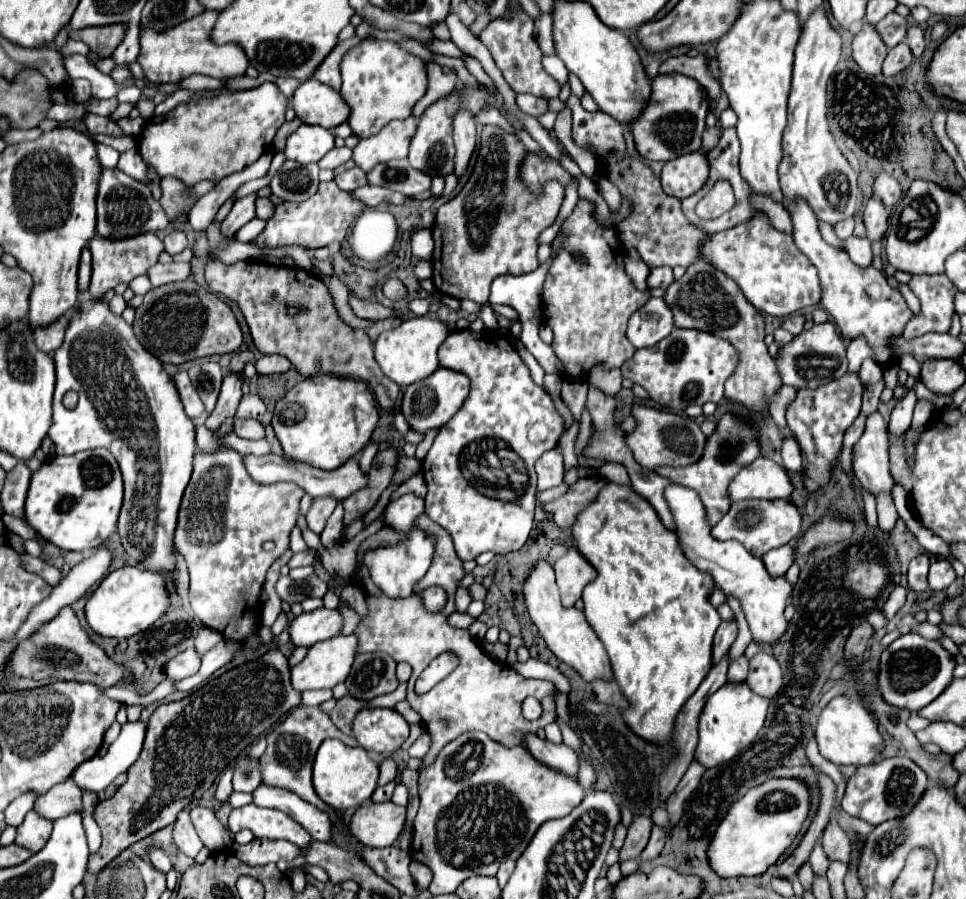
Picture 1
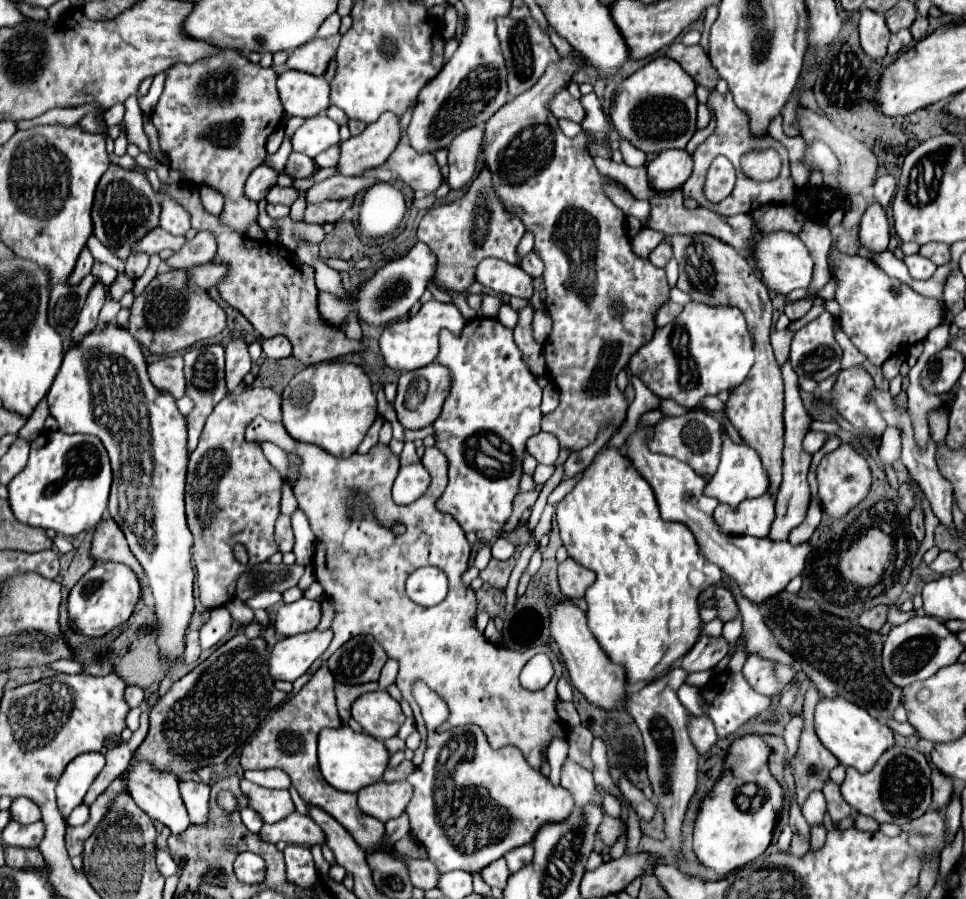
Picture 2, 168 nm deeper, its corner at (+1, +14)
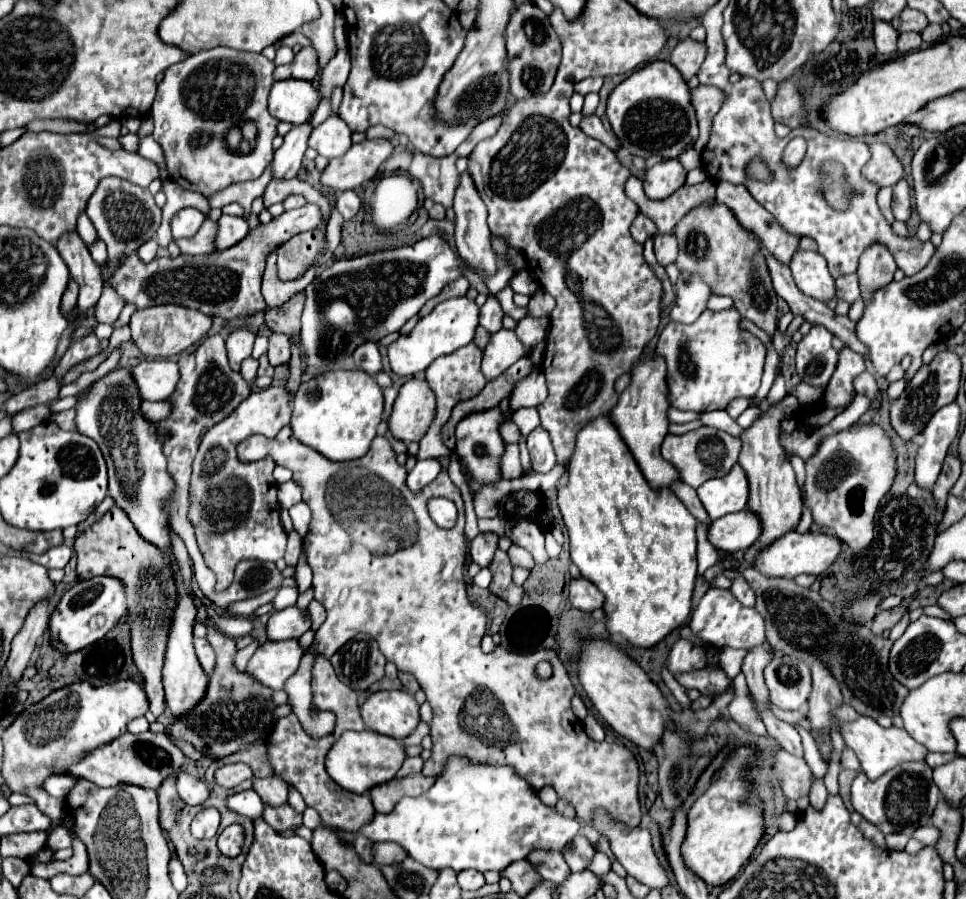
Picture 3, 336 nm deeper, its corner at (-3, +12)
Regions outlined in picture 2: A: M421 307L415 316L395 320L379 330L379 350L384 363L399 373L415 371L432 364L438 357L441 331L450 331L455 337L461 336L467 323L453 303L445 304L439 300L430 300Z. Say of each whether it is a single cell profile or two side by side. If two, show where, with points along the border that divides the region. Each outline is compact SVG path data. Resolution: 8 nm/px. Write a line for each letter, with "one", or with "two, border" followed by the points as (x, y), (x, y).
A: one

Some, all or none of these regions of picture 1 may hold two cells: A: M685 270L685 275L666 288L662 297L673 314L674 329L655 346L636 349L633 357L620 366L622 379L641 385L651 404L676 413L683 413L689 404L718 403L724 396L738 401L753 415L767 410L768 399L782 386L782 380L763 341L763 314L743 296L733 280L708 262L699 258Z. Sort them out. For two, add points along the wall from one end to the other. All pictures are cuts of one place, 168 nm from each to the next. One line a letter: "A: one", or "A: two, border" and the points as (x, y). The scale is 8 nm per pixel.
A: two, border (674, 328), (700, 329), (730, 343), (736, 352), (736, 363), (723, 384), (724, 395)

